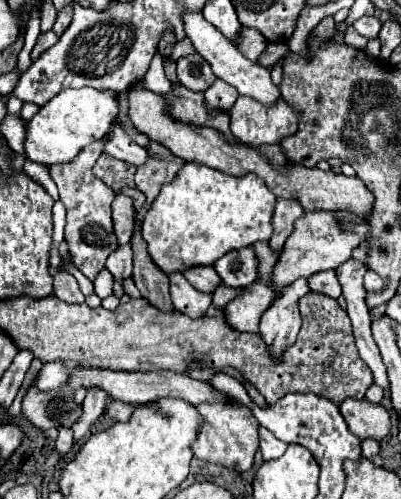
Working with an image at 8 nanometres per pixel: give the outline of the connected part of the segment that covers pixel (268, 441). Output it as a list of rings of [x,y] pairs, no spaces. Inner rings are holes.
[[[260,427],[260,453],[264,457],[264,461],[268,459],[278,459],[284,451],[286,451],[286,443],[282,443],[280,439],[274,437],[272,431],[268,431],[266,427]]]

